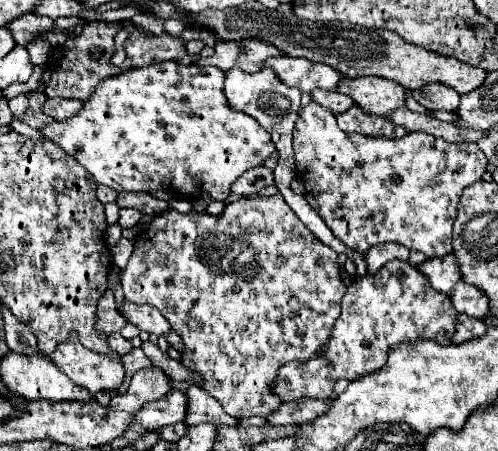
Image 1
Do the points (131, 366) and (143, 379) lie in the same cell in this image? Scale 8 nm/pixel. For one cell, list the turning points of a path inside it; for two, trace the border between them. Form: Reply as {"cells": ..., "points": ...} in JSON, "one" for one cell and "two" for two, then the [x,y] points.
{"cells":"two","points":[[117,394],[122,394],[128,388],[132,376],[138,370],[148,369],[152,366]]}

